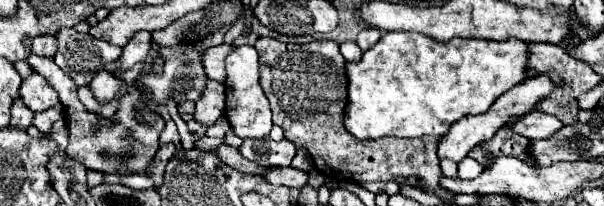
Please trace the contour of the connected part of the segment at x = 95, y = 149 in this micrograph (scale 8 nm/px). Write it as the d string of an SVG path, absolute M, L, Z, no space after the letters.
M30 55L26 59L30 67L48 79L48 83L54 87L54 91L60 97L60 103L66 107L66 119L68 119L68 131L70 131L70 145L66 149L68 157L82 163L86 169L100 171L100 173L112 173L118 177L128 177L142 173L146 175L148 167L154 163L154 157L160 147L160 133L166 127L166 121L152 113L146 105L136 111L140 105L140 91L136 87L130 87L118 101L118 111L110 117L110 125L100 125L100 115L94 111L88 111L80 99L78 99L78 87L50 57L38 57Z

